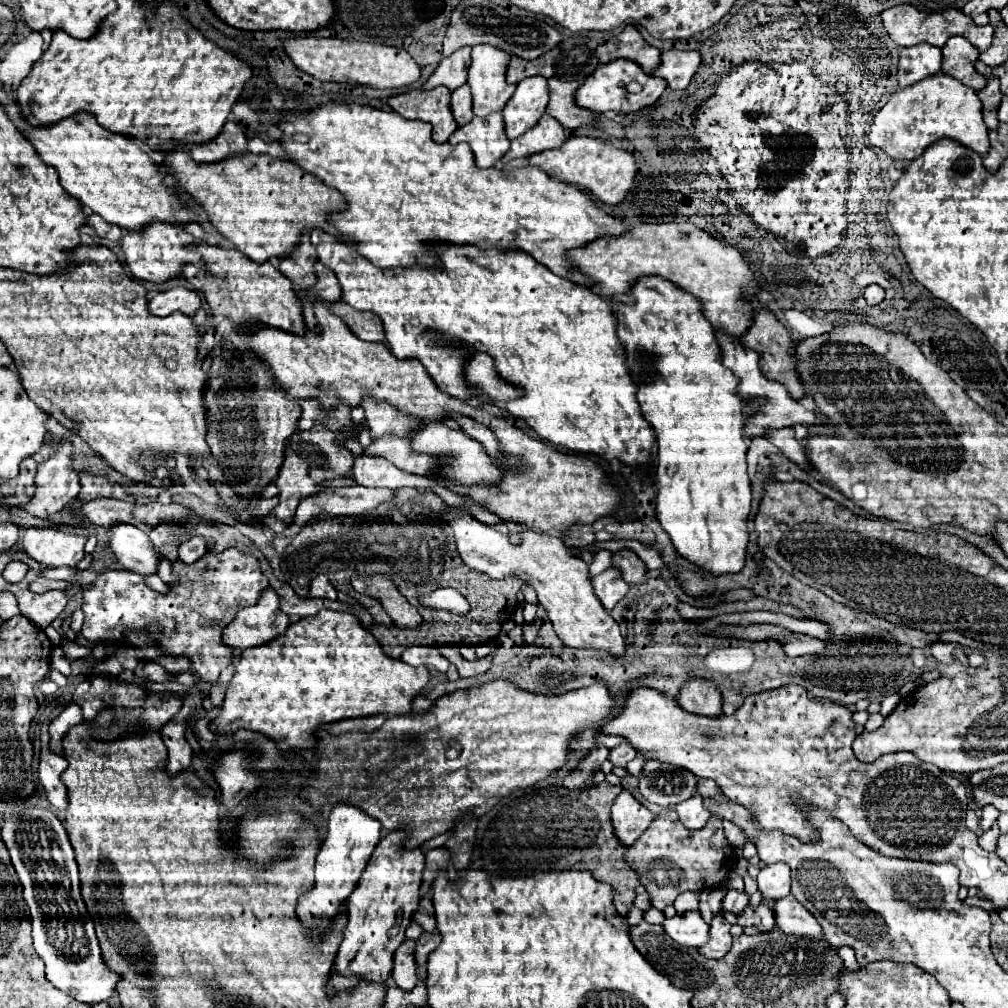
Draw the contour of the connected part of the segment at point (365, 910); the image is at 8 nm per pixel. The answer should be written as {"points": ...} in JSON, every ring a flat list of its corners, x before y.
{"points":[[397,828,395,832,387,832,381,838,357,888,349,896,349,924,335,958,335,976,329,984,331,994,355,986,359,976,383,982,391,974,393,952,405,940,405,928,415,908,419,906,419,888,425,868,423,850,403,848,403,836,407,836,407,832,403,832,403,828]]}

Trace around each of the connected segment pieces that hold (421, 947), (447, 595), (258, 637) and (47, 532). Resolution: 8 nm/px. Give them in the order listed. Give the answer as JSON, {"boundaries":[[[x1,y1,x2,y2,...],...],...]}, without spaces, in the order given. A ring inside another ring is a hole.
{"boundaries":[[[423,932,417,940,417,948,415,948,415,960,419,966,423,966,427,962,427,956,439,946,439,932,435,934,427,934]],[[439,588,431,594,421,596,419,602,431,608,449,610,453,614,467,614,467,600,459,592,455,592,455,588]],[[273,588,261,592,255,606,241,608,231,624,223,632,223,642,233,648,249,648,265,644,283,634,289,626,289,618,279,608,279,596]],[[29,526,23,532,25,552,43,566,75,566,85,556,87,536,67,532,63,526]]]}

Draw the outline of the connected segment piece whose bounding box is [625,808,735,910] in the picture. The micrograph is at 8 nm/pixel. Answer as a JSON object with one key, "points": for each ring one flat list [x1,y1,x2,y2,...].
{"points":[[665,808,639,836,639,840,627,848,625,860,639,872,651,904,663,910,671,906,681,892,701,892,725,884,729,868,735,860,735,852,721,828,705,826,701,830,687,830,683,828,677,812,673,808]]}

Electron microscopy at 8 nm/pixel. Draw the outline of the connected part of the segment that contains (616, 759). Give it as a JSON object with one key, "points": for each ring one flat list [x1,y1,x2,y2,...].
{"points":[[621,744,621,746,617,746,617,748,611,750,611,762,615,766,623,766,625,768,625,764,631,762,635,756,637,756,637,750,631,748,629,744]]}

